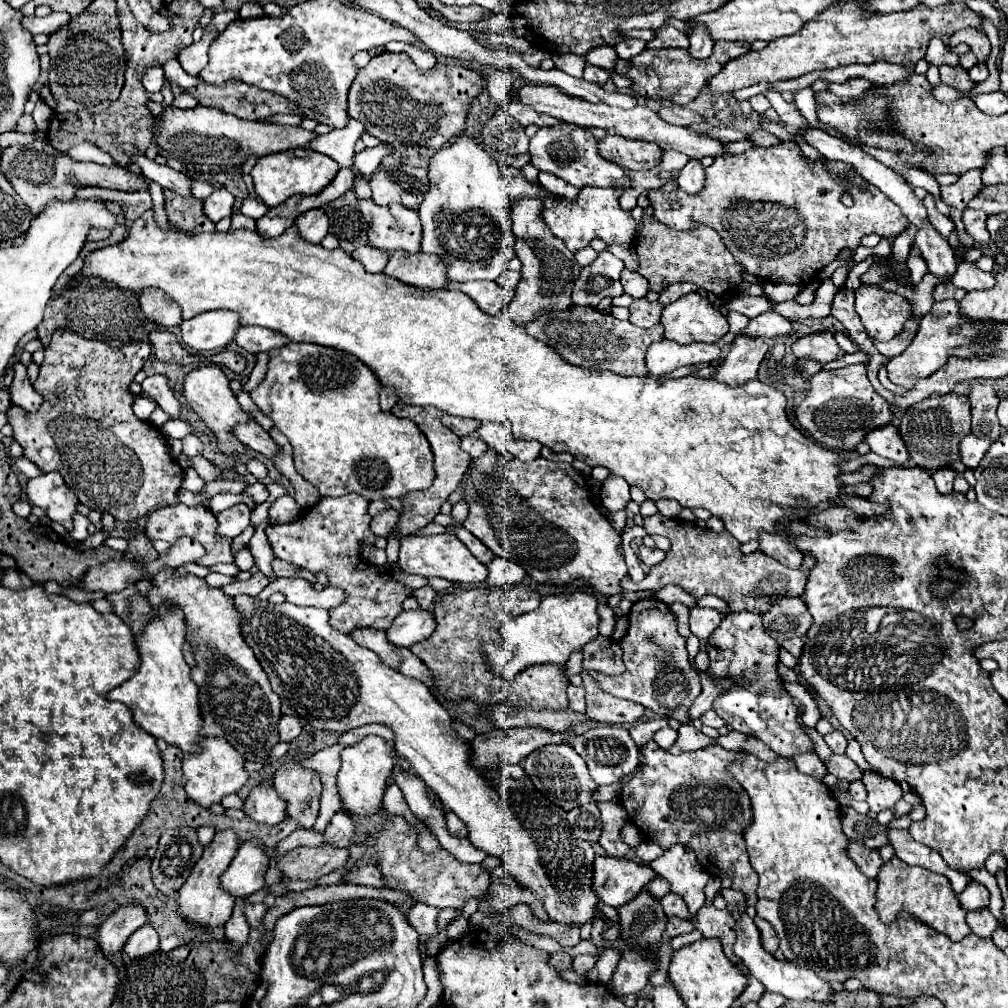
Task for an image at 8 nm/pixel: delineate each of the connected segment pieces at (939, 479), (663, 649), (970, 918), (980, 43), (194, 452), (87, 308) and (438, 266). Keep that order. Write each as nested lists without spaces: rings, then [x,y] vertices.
[[[940,468],[932,476],[934,476],[934,482],[936,482],[938,492],[940,494],[948,494],[948,492],[952,492],[952,484],[954,484],[954,478],[958,474],[952,468]]]
[[[642,598],[632,606],[628,620],[628,634],[620,640],[626,672],[614,678],[596,674],[600,688],[618,698],[638,702],[656,714],[662,712],[666,716],[672,716],[680,720],[680,724],[690,722],[688,708],[700,694],[700,674],[690,664],[686,652],[686,638],[680,636],[674,614],[658,598]]]
[[[988,908],[980,910],[980,912],[968,912],[966,916],[966,922],[970,926],[970,930],[976,934],[976,936],[982,936],[982,938],[990,938],[994,934],[994,930],[998,928],[998,920],[990,914]]]
[[[966,28],[966,30],[960,30],[956,36],[952,36],[950,40],[950,46],[956,46],[958,42],[966,42],[970,46],[970,50],[976,54],[978,58],[978,64],[986,64],[988,62],[988,56],[990,56],[990,42],[986,38],[984,32],[976,30],[976,28]]]
[[[190,434],[190,436],[184,436],[182,438],[182,446],[184,446],[184,454],[188,456],[198,456],[202,454],[202,440],[196,436],[196,434]]]
[[[96,278],[84,280],[74,290],[64,290],[60,296],[52,298],[46,306],[44,320],[38,326],[38,338],[44,346],[50,344],[52,330],[56,328],[68,328],[78,332],[86,338],[98,338],[106,340],[114,346],[122,346],[130,340],[148,340],[148,334],[156,328],[152,322],[146,320],[146,316],[140,310],[138,296],[134,292],[126,292],[122,288],[116,288],[112,284],[96,282]]]
[[[392,252],[384,274],[418,288],[446,286],[446,268],[438,256],[424,252]]]

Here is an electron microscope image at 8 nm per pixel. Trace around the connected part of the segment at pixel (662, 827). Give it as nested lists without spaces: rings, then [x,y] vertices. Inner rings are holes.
[[[654,740],[646,742],[642,746],[642,756],[644,756],[644,766],[640,772],[628,778],[628,782],[620,788],[618,798],[624,810],[630,816],[630,822],[640,828],[646,840],[652,840],[660,844],[662,848],[668,848],[672,844],[686,844],[696,852],[696,858],[700,860],[702,868],[714,876],[714,878],[728,878],[732,884],[730,888],[740,890],[746,896],[748,906],[756,906],[758,896],[756,896],[756,884],[758,876],[754,868],[750,866],[746,846],[744,846],[744,830],[752,822],[752,808],[750,808],[750,796],[736,784],[734,776],[728,772],[728,766],[742,756],[744,750],[724,750],[720,744],[708,744],[700,750],[694,752],[682,752],[682,754],[670,754],[662,750]]]

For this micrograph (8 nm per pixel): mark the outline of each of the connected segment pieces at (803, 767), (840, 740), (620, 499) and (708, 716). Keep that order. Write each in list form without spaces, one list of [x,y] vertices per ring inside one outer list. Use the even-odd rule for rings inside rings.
[[[804,753],[793,758],[796,767],[802,773],[822,780],[826,775],[826,767],[816,753]]]
[[[832,732],[832,734],[828,734],[828,736],[824,736],[824,740],[826,740],[826,744],[830,746],[830,750],[834,752],[834,754],[844,754],[846,752],[846,736],[842,734],[842,732]]]
[[[610,474],[602,482],[600,498],[602,498],[602,506],[608,508],[610,512],[622,510],[622,508],[626,508],[628,500],[630,500],[630,486],[628,486],[628,482],[622,476]]]
[[[708,710],[704,716],[700,716],[700,720],[702,720],[704,726],[712,726],[712,728],[722,728],[722,726],[726,726],[726,722],[724,722],[714,710]]]

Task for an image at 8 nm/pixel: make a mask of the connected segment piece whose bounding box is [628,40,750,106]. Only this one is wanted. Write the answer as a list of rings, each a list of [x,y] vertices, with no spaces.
[[[718,40],[714,42],[714,52],[706,60],[696,60],[690,56],[690,50],[674,48],[674,50],[644,50],[642,54],[630,58],[630,72],[628,78],[634,80],[634,90],[642,96],[650,98],[670,98],[676,104],[684,106],[690,100],[696,98],[696,94],[702,90],[702,86],[724,68],[728,60],[734,60],[736,56],[742,56],[744,52],[750,50],[750,44],[746,40],[738,42],[728,42],[728,40]]]

